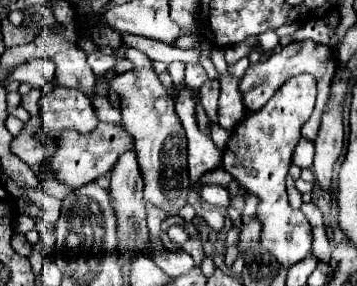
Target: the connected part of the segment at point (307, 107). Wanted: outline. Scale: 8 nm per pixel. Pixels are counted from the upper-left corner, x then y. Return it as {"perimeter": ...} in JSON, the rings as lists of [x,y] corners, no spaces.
{"perimeter":[[[301,73],[285,81],[279,91],[259,111],[249,113],[227,141],[223,169],[243,187],[245,193],[259,199],[257,219],[261,223],[259,245],[275,255],[283,269],[301,263],[311,255],[311,225],[301,211],[293,211],[287,203],[285,177],[289,173],[293,149],[301,139],[301,127],[311,117],[315,105],[315,77]]]}

